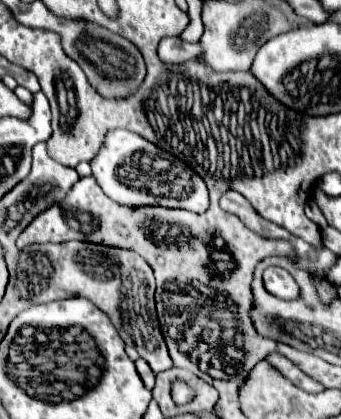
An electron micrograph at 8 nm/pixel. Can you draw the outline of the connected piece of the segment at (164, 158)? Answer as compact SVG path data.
M113 129L105 137L105 143L101 145L99 153L91 159L91 171L97 181L97 185L103 189L103 193L127 207L167 207L167 209L187 209L193 213L203 213L209 207L209 195L203 179L193 171L191 177L191 167L183 163L181 159L173 157L167 151L161 151L157 145L149 143L147 139L139 137L137 133L131 133L127 129Z

